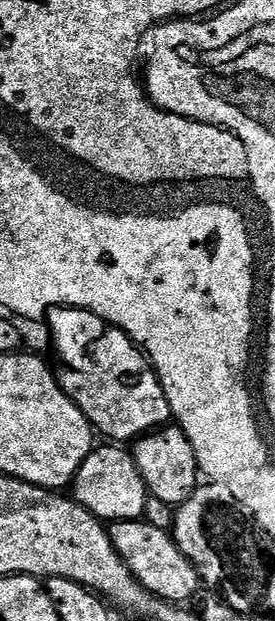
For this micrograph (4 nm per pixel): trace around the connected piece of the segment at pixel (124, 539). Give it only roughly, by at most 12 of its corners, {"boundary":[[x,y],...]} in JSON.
{"boundary":[[110,523],[113,548],[149,593],[187,604],[198,572],[168,531]]}

